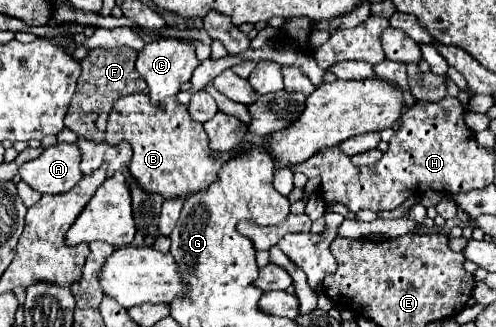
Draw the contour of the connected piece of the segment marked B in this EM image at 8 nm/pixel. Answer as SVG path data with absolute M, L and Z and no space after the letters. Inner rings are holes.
M131 94L119 98L113 104L105 142L117 146L123 140L133 148L129 170L137 186L143 192L161 194L165 200L173 200L175 196L189 198L193 196L193 192L209 188L209 184L217 180L221 166L241 154L241 150L213 152L209 148L209 136L205 134L203 124L197 124L189 116L187 106L183 106L177 98L169 98L153 106L147 94Z

